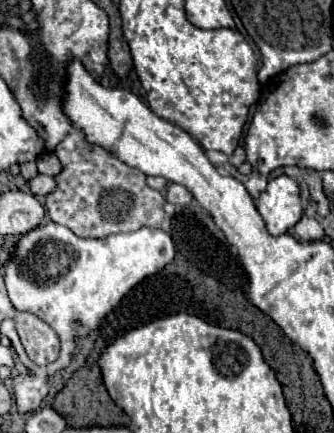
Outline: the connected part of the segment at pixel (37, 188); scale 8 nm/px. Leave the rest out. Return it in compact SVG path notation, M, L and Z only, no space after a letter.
M38 174L36 178L30 180L30 190L32 190L32 194L36 194L36 196L48 196L48 194L52 194L52 192L56 190L56 182L54 182L54 178L50 178L50 176Z

